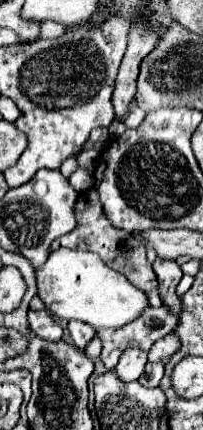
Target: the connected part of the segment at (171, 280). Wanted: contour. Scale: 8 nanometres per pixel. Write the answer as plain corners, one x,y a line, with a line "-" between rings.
155,259
153,271
159,281
159,295
163,299
163,305
167,305
175,315
181,315
181,299
175,293
177,283
183,277
181,267
175,261
165,261
165,259

